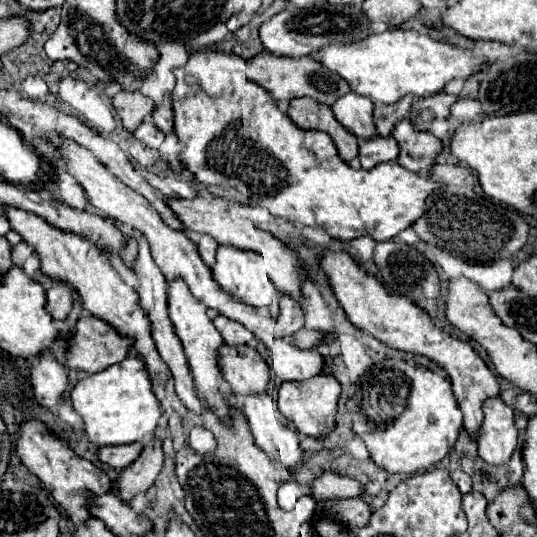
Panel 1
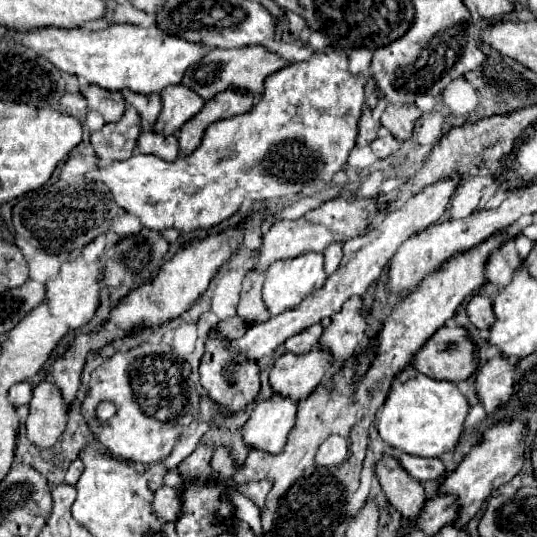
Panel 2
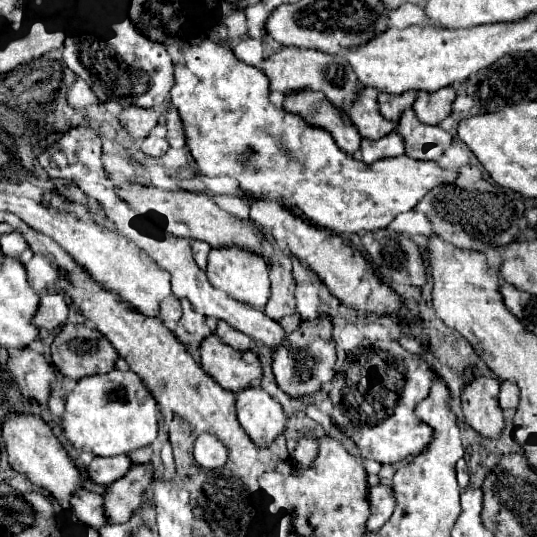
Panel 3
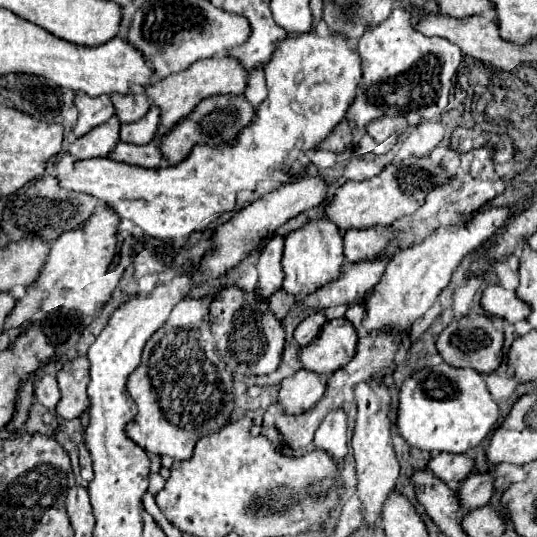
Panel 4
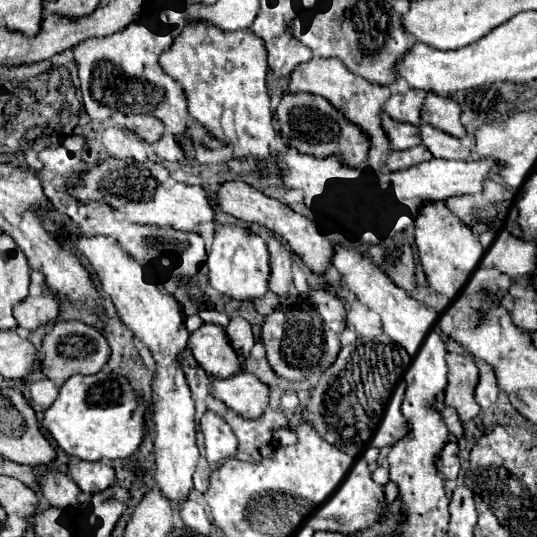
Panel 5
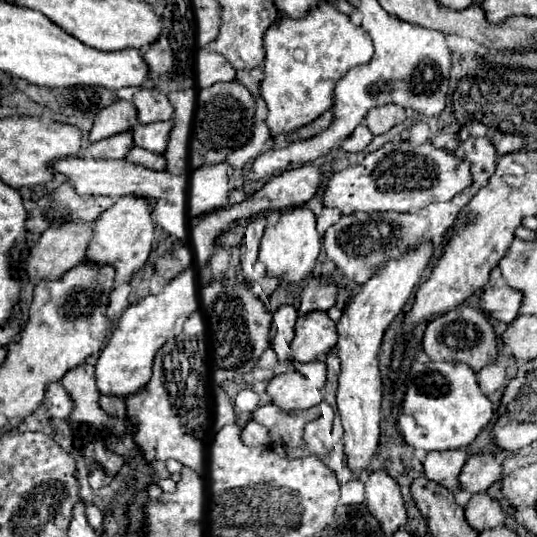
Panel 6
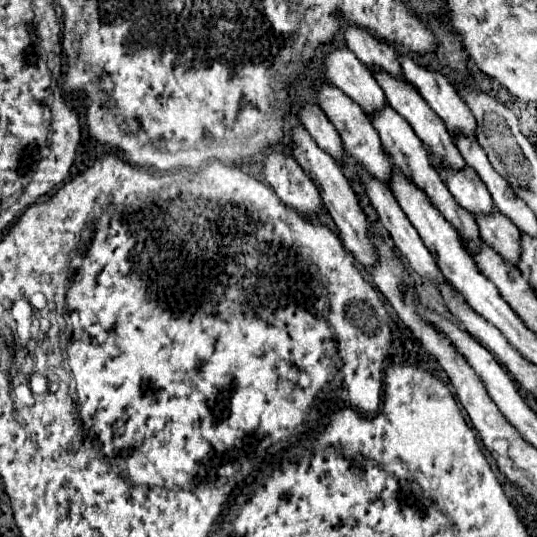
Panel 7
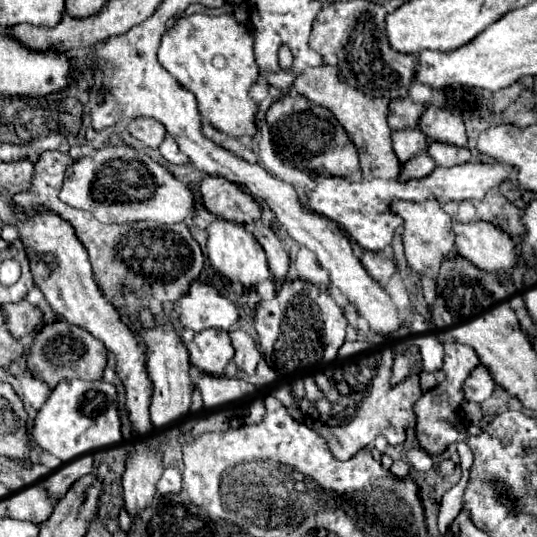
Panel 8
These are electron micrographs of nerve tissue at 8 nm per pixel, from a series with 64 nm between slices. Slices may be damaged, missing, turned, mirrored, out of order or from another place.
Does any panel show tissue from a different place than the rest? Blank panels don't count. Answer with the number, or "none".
7

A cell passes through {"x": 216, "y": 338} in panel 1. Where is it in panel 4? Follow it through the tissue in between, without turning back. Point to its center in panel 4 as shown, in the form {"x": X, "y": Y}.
{"x": 354, "y": 314}

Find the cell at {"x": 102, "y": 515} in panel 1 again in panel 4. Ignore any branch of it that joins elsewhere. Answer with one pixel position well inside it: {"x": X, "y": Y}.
{"x": 477, "y": 491}

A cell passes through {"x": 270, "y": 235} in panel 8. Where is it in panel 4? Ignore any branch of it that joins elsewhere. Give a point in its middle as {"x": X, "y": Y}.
{"x": 270, "y": 274}

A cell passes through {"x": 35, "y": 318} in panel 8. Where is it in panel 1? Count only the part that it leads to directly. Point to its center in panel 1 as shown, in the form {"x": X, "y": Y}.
{"x": 58, "y": 300}

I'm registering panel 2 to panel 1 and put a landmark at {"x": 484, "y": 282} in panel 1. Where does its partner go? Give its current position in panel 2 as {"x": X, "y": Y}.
{"x": 53, "y": 272}

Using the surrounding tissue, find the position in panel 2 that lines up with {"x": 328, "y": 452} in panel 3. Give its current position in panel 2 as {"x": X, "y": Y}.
{"x": 208, "y": 452}

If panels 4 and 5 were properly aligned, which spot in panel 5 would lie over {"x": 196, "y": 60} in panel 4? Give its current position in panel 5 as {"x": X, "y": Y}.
{"x": 336, "y": 59}

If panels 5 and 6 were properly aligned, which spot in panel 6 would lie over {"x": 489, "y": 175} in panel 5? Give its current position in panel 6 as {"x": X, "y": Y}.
{"x": 70, "y": 174}

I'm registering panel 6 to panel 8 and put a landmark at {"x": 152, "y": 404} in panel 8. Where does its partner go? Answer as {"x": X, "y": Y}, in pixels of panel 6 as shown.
{"x": 379, "y": 383}

